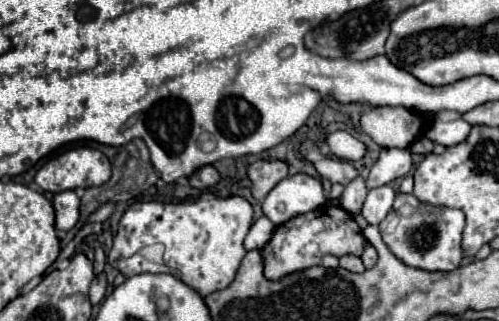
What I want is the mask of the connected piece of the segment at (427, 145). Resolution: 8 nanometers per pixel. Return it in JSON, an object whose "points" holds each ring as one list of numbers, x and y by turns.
{"points":[[422,137,416,140,409,149,411,153,426,155,433,151,434,145,435,144,431,140]]}

